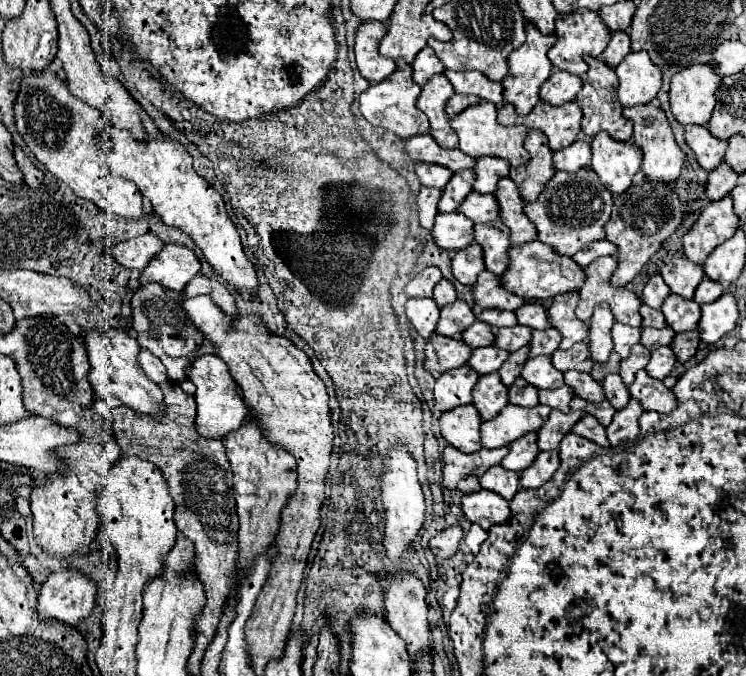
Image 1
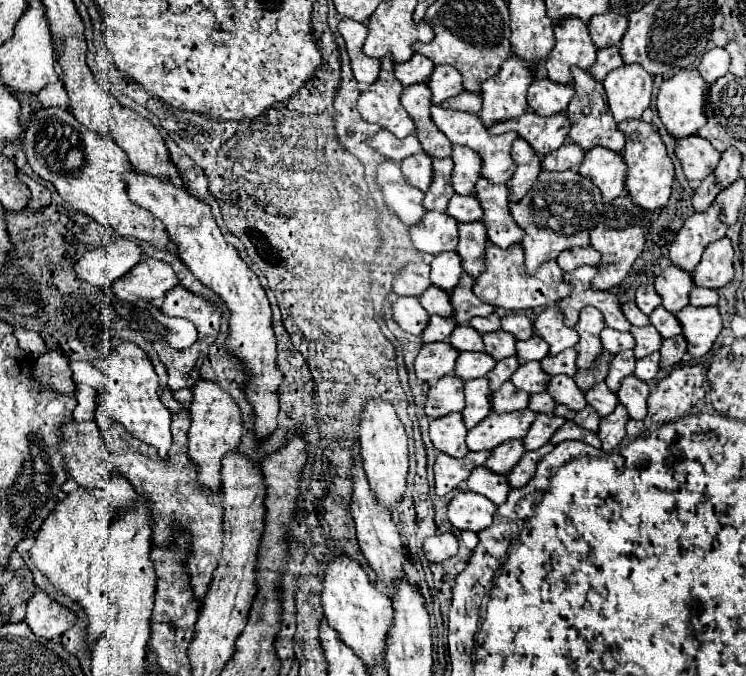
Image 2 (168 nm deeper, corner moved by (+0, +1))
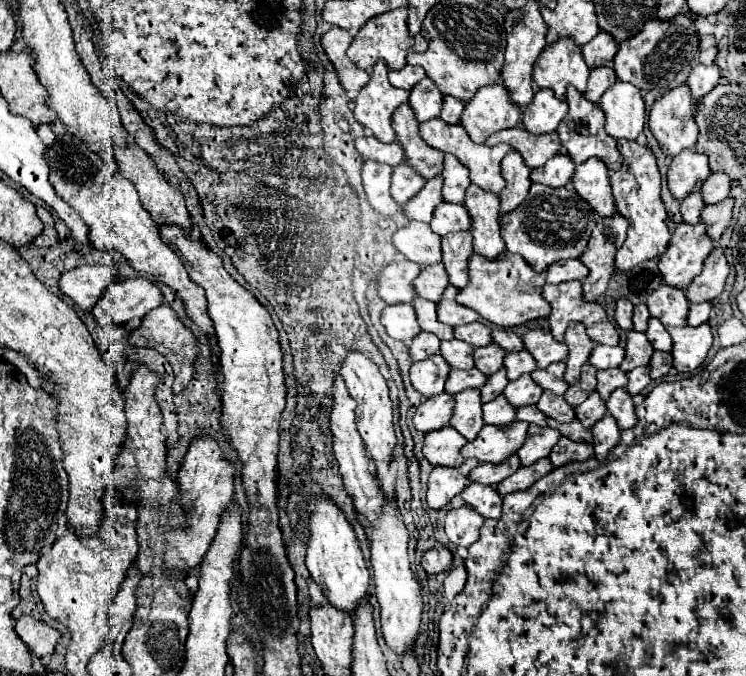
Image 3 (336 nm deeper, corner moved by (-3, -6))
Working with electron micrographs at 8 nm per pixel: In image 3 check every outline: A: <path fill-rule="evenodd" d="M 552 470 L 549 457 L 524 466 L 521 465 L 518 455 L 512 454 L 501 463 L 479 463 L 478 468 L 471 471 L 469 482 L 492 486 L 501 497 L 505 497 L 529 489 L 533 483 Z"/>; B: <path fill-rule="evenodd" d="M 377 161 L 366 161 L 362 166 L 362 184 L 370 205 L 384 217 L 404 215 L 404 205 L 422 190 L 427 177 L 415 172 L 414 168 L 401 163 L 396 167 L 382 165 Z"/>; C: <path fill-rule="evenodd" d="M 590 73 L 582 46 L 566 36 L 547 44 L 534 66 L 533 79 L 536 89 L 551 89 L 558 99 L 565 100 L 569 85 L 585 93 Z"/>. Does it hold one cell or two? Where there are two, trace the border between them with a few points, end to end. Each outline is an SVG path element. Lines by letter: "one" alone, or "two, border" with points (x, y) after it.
A: two, border (521, 466), (507, 476), (494, 487)
B: two, border (393, 167), (389, 190), (391, 196), (399, 203)
C: one

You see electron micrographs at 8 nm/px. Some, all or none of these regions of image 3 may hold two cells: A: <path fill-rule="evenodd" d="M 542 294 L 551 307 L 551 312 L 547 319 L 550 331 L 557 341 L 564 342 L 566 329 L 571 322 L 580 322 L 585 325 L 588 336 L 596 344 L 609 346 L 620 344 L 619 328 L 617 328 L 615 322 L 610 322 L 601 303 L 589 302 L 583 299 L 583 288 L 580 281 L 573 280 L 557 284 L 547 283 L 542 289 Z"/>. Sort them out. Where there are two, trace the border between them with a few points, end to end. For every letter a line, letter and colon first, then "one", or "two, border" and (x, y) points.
A: one

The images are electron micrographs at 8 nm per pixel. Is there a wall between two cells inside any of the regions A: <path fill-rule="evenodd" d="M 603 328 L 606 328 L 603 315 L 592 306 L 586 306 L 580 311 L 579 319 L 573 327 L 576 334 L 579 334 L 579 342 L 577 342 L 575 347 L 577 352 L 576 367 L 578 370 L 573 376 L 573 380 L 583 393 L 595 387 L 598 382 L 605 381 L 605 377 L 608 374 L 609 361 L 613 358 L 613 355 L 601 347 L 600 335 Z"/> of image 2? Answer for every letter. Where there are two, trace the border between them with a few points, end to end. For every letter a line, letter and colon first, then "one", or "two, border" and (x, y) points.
A: two, border (602, 349), (589, 367), (578, 369)

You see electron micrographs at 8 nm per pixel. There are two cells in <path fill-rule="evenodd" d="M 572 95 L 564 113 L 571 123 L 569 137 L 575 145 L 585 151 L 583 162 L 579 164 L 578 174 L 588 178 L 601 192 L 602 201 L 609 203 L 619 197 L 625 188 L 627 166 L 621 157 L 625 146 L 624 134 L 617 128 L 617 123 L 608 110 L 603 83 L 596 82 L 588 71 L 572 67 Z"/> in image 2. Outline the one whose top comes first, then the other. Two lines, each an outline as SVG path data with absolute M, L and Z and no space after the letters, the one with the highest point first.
M572 67L571 75L574 95L564 111L571 123L568 136L583 151L591 150L594 146L601 146L615 153L622 153L625 146L624 134L618 130L617 123L608 110L603 83L596 82L588 71L581 70L581 68Z
M594 146L586 150L578 174L588 178L601 192L602 201L609 203L619 197L625 188L627 166L621 153Z

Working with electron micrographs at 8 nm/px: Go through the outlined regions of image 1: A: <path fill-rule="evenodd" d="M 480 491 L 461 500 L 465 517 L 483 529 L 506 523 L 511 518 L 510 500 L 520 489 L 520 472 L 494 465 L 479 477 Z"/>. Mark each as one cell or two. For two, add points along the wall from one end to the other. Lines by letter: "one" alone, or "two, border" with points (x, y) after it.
A: two, border (482, 488), (494, 491), (509, 500)

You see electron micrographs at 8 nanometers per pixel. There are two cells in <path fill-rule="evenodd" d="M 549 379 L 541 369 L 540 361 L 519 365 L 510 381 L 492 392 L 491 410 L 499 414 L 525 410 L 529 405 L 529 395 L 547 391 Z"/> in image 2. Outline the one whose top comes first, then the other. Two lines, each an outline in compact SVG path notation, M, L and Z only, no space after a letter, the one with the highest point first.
M540 361L526 362L519 365L510 381L515 388L523 390L526 394L535 394L547 391L550 377L541 369Z
M506 381L499 390L492 392L491 410L499 414L525 410L529 405L529 395L515 388L511 381Z

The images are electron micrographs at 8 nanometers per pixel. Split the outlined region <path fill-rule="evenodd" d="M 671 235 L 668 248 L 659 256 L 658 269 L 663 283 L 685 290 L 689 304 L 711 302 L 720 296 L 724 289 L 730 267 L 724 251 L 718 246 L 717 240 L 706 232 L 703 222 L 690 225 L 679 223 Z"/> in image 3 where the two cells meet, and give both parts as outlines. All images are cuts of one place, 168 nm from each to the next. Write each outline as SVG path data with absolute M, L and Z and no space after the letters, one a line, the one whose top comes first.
M682 222L675 229L671 235L668 248L659 256L658 269L663 283L686 290L690 283L693 283L695 277L702 272L704 260L713 252L717 240L709 236L703 222L695 225Z
M715 244L713 252L704 260L702 272L685 290L689 304L711 302L720 296L730 271L724 251Z

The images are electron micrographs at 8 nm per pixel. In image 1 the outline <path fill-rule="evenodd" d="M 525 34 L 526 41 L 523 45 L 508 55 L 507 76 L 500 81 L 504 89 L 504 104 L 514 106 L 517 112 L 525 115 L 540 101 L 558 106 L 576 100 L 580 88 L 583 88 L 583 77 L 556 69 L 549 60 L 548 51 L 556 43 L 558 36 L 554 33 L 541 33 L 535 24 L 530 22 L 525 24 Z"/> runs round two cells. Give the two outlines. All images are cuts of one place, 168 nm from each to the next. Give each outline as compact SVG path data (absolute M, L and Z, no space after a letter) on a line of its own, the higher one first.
M530 22L525 24L525 34L526 41L523 45L508 55L507 76L500 81L504 89L504 104L514 106L515 110L523 115L531 112L533 107L542 101L539 96L541 85L549 78L554 69L554 65L549 60L548 51L551 50L558 38L554 33L541 33L535 24Z
M554 68L541 85L539 96L543 102L558 106L576 100L580 88L583 88L582 76Z

